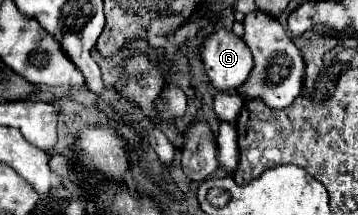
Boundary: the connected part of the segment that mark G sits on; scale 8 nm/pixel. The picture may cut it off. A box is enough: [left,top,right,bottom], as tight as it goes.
[201,29,253,91]

